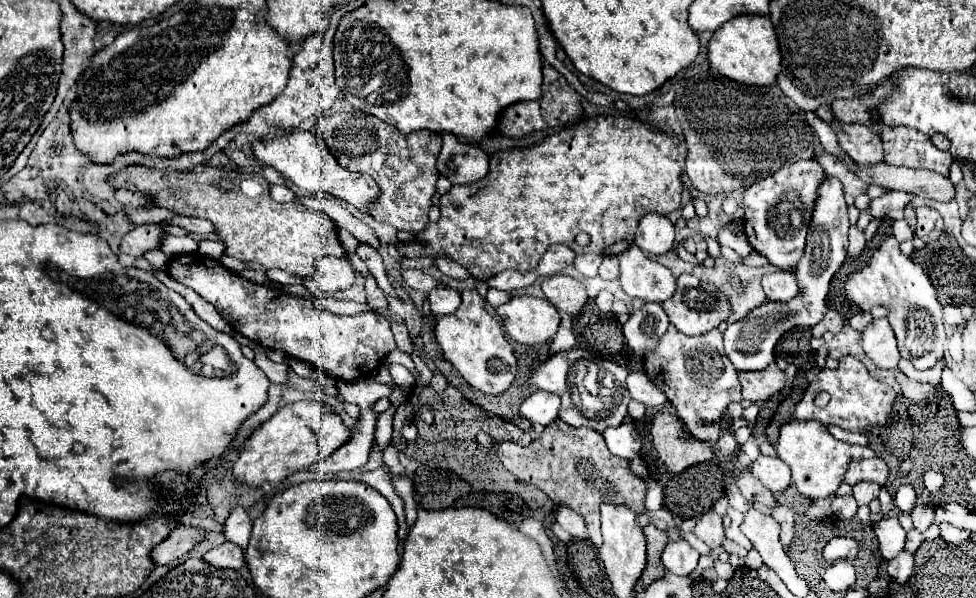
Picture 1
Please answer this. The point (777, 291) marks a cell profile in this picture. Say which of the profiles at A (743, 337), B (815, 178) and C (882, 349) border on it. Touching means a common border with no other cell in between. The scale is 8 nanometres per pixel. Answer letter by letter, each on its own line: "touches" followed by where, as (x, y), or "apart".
A: touches (792, 297)
B: touches (786, 271)
C: apart

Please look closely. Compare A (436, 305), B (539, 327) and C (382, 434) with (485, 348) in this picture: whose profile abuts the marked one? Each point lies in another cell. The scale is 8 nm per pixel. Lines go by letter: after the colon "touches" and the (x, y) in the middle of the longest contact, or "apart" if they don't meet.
A: touches (454, 311)
B: touches (506, 334)
C: apart

